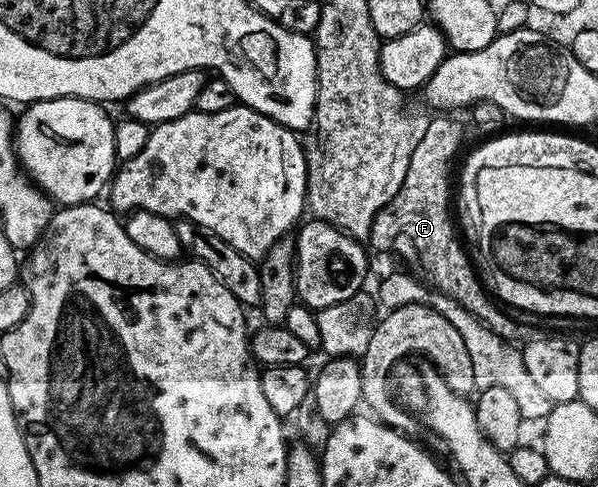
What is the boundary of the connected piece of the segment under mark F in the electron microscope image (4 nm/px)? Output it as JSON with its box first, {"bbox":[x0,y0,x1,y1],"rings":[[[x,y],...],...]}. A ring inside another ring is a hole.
{"bbox":[368,115,539,343],"rings":[[[437,115],[430,120],[423,139],[419,139],[419,147],[415,147],[411,155],[407,179],[403,179],[399,195],[395,195],[395,199],[391,199],[387,207],[378,211],[368,240],[374,241],[379,248],[390,249],[403,260],[418,265],[425,272],[424,280],[434,290],[455,299],[457,304],[461,304],[503,340],[510,343],[533,341],[538,338],[539,330],[533,325],[520,325],[515,318],[504,313],[506,310],[487,292],[479,273],[477,278],[477,273],[453,230],[453,221],[449,218],[449,161],[456,159],[457,152],[461,149],[461,140],[465,137],[464,127],[453,117],[456,116]]]}

